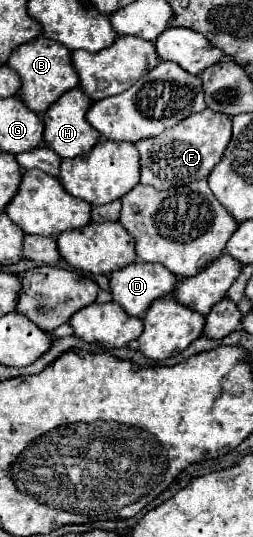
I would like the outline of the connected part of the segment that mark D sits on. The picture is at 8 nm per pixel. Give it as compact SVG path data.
M131 263L111 273L109 285L113 301L119 303L125 313L141 317L155 299L175 289L177 277L157 263Z

